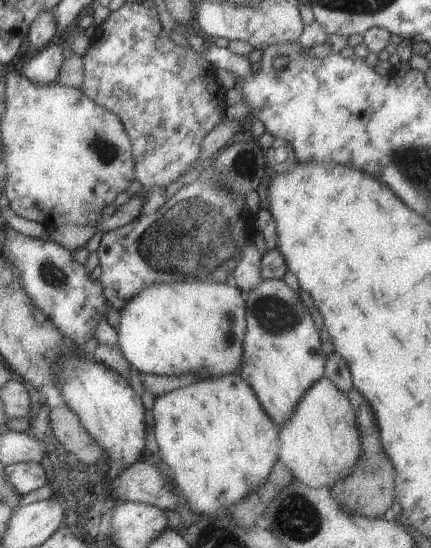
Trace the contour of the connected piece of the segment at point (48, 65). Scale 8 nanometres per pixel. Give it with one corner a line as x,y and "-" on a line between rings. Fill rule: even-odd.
44,47
23,64
20,74
35,85
49,85
58,80
58,73
64,62
61,47

